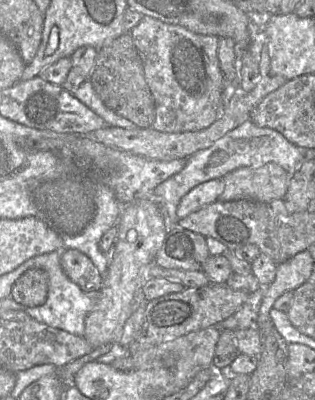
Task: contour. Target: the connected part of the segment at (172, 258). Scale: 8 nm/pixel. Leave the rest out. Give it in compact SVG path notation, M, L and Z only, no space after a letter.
M177 224L168 231L154 262L168 269L202 271L209 256L206 238Z

